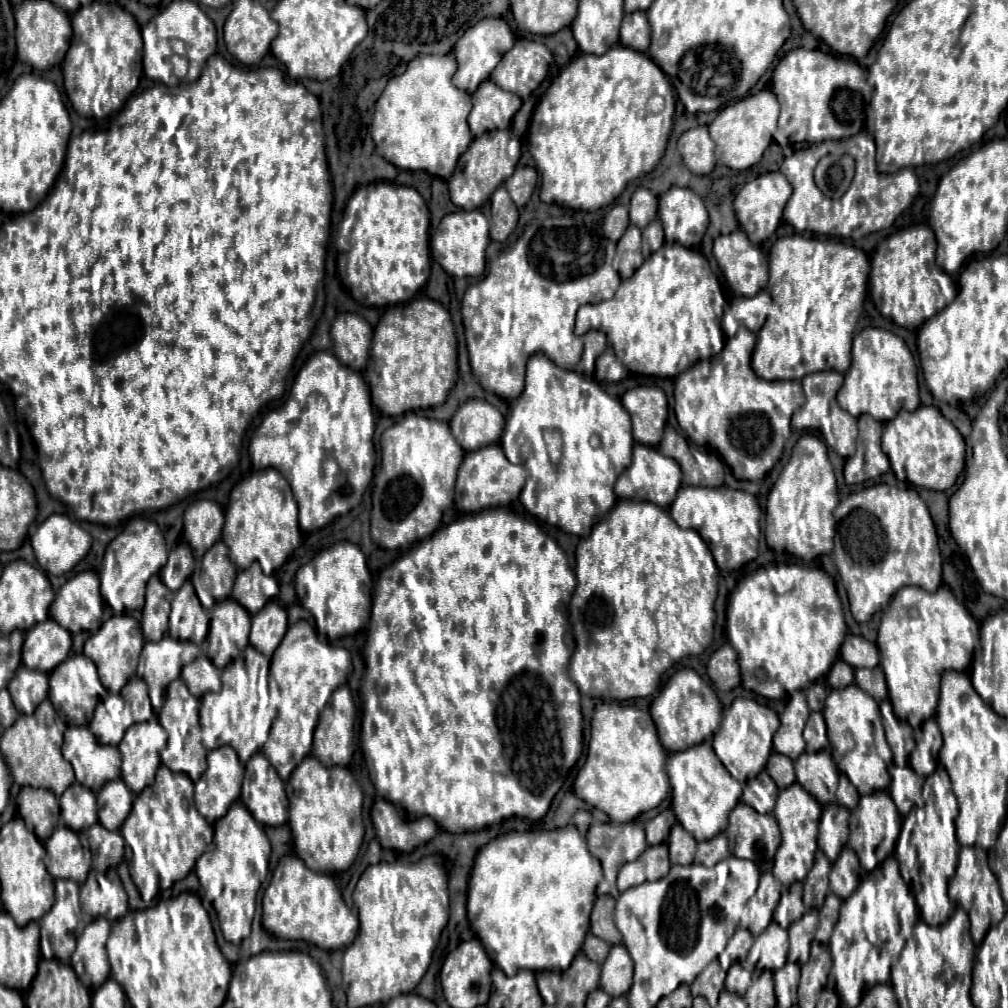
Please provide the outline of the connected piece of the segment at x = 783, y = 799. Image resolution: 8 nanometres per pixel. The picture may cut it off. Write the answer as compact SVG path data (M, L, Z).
M793 783L791 787L785 787L779 793L773 815L781 829L781 845L775 853L771 871L783 883L783 887L789 887L795 881L803 881L813 865L815 851L817 851L817 825L819 825L821 809L823 809L821 803L813 795L803 791L803 787L799 787L799 783Z

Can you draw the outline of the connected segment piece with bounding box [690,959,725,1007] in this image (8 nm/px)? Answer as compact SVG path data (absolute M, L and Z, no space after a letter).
M715 959L690 985L691 994L693 997L705 997L709 1001L709 1005L715 1007L718 1003L719 993L723 989L723 983L725 983L725 971L721 969L719 961Z

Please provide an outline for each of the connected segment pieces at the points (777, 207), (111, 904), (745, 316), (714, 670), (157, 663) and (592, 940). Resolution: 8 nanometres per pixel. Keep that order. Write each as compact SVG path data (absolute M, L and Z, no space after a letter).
M773 171L773 173L763 173L759 175L755 181L747 183L735 197L733 205L735 205L735 213L739 219L741 229L747 233L747 237L751 239L751 243L761 243L765 241L769 235L775 233L775 229L779 227L779 221L782 219L783 210L787 199L791 197L791 185L785 179L785 175L781 171Z
M89 871L87 881L80 887L83 913L91 917L105 917L107 921L121 919L127 911L127 893L115 871Z
M765 289L759 291L759 295L755 297L734 298L722 317L721 326L725 336L733 337L743 325L753 333L757 333L767 319L769 307L771 307L771 295Z
M723 645L711 655L707 663L707 675L719 691L731 691L741 683L737 653L731 645Z
M169 635L163 637L159 643L145 643L143 645L143 655L139 655L139 667L137 667L137 675L147 683L149 687L149 697L151 697L151 705L153 711L159 713L165 701L165 691L167 685L175 679L179 679L181 675L181 667L185 663L189 663L191 659L195 659L199 655L199 647L193 643L183 643L179 639L171 639Z
M587 935L587 939L585 939L585 943L583 943L583 953L591 959L591 961L595 961L595 963L603 963L605 961L605 957L607 957L607 951L609 951L609 943L607 941L603 941L603 939L599 939L599 937L595 937L595 935Z

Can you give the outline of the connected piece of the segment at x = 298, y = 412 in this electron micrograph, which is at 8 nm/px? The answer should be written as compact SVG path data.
M319 351L310 356L303 369L297 373L287 401L275 407L271 415L263 417L249 443L249 455L253 469L261 471L275 467L291 483L295 501L299 505L299 527L311 533L359 505L375 467L373 431L375 415L369 385L357 371L345 367L331 351Z

